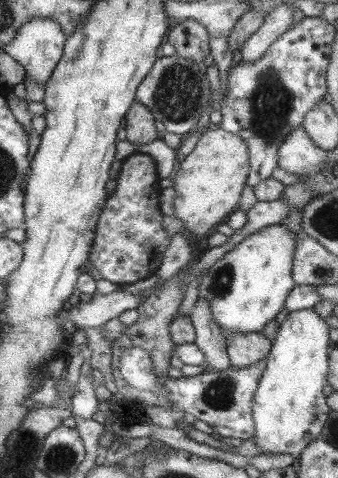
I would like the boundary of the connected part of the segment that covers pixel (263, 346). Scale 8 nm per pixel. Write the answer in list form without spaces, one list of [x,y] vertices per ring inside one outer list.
[[[261,332],[230,333],[225,339],[230,364],[236,368],[266,359],[272,346],[272,340],[268,340]]]

